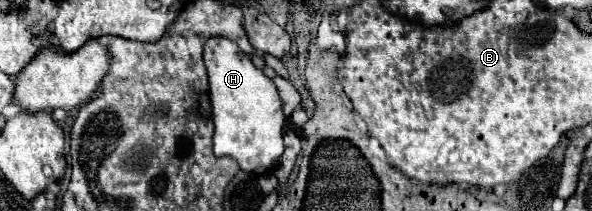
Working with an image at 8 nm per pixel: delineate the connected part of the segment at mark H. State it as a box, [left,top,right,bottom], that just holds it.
[204,37,286,171]

